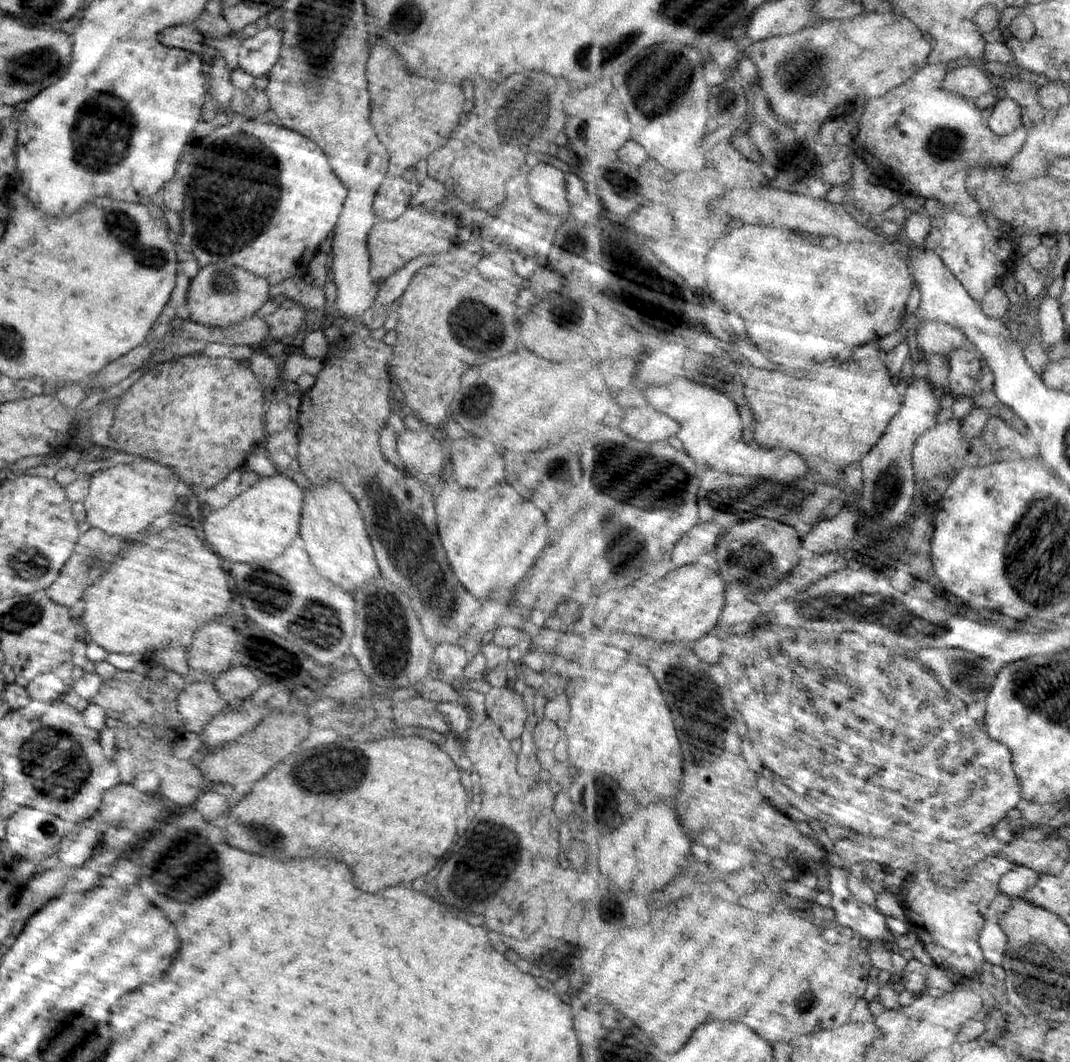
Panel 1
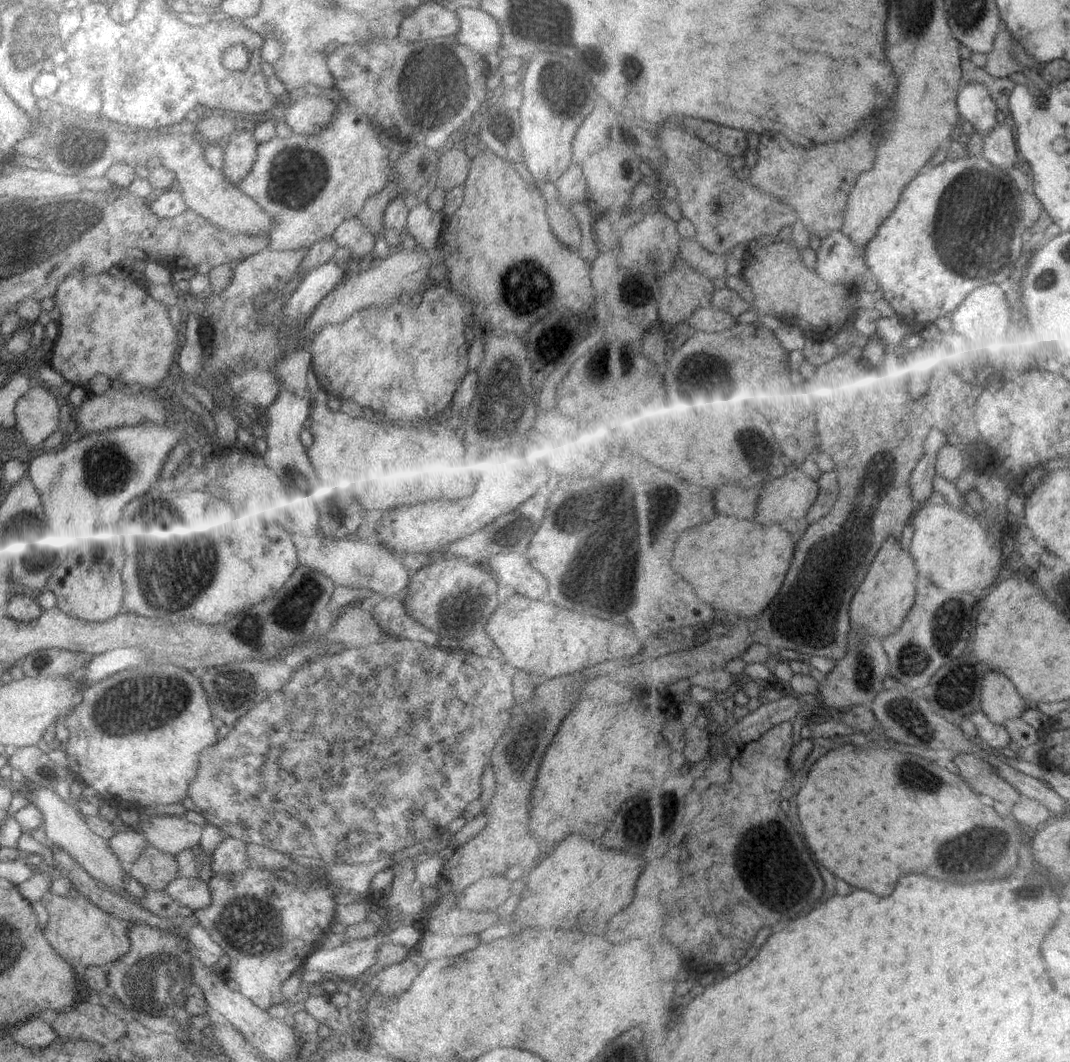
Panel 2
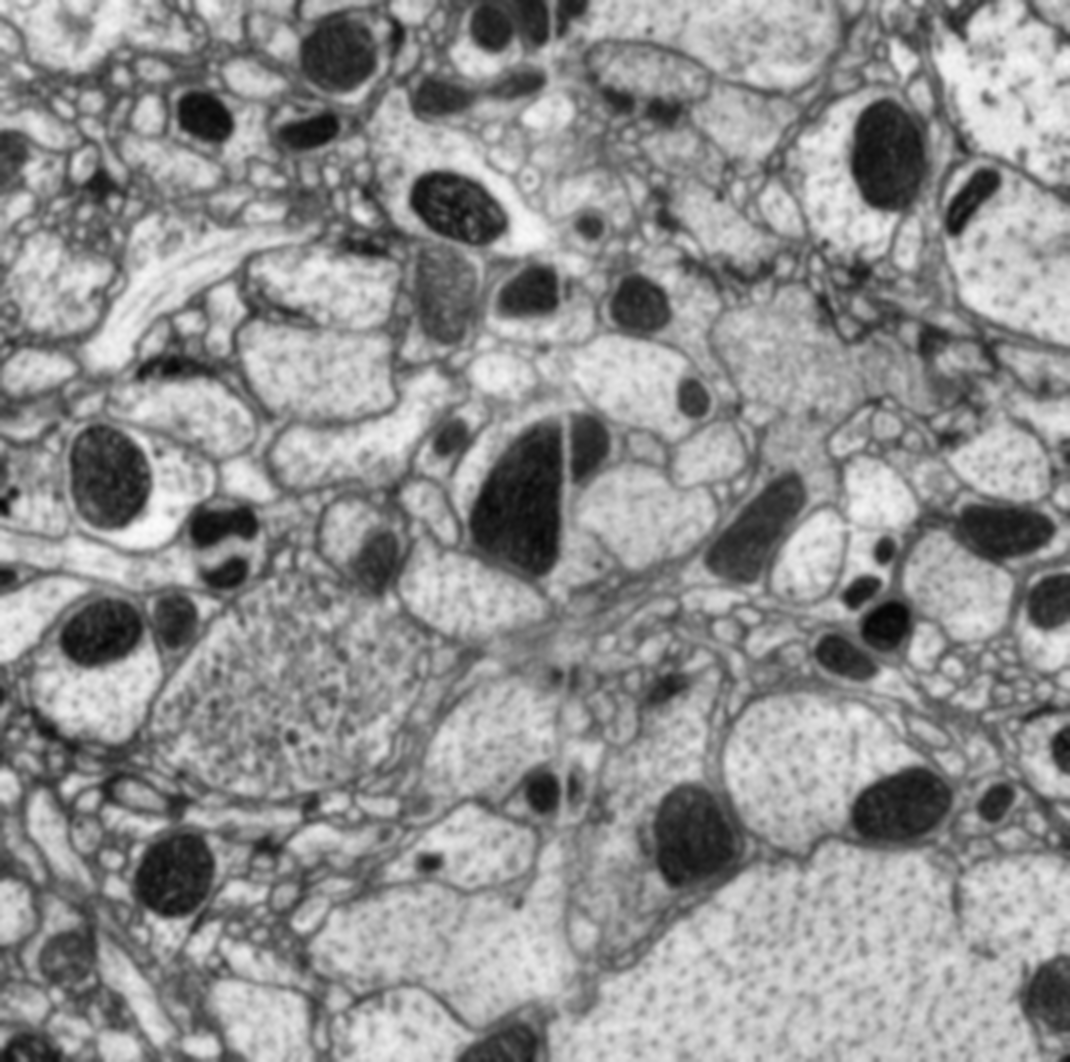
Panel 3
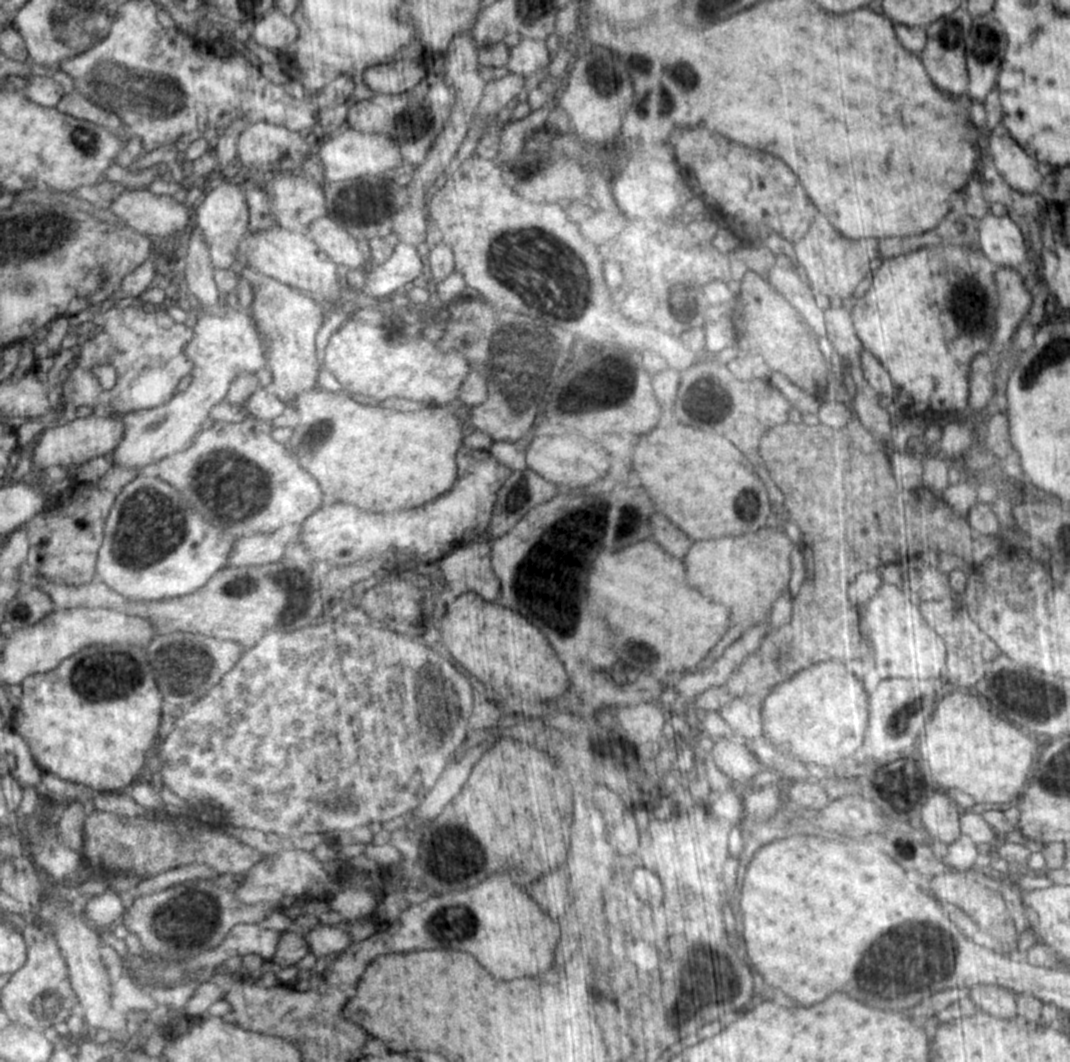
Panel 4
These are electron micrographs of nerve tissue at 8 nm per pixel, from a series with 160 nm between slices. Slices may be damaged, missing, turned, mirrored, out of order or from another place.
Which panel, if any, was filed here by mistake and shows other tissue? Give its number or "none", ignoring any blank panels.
none

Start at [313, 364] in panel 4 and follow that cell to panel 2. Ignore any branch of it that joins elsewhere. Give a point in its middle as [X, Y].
[339, 512]

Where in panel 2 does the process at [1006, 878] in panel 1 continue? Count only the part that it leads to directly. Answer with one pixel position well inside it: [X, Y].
[192, 894]

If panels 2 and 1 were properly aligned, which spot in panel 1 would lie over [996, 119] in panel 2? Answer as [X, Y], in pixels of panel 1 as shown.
[231, 86]

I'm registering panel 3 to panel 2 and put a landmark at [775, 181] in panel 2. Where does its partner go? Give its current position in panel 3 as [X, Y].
[710, 106]

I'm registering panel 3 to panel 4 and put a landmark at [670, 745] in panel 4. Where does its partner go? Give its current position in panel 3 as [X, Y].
[662, 636]

